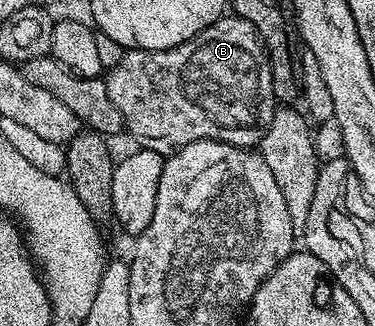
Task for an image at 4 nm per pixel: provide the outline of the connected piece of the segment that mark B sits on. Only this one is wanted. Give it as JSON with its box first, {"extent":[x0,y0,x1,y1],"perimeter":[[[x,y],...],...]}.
{"extent":[104,16,267,156],"perimeter":[[[222,16],[217,21],[210,24],[206,30],[194,34],[191,40],[187,40],[183,44],[179,44],[175,48],[167,48],[166,50],[135,50],[126,49],[123,60],[113,69],[104,75],[107,90],[114,101],[115,106],[119,108],[119,112],[125,120],[125,127],[128,133],[133,133],[137,137],[136,145],[143,150],[150,150],[162,156],[168,156],[181,150],[187,144],[198,142],[204,138],[210,138],[216,142],[226,142],[232,146],[243,146],[253,148],[260,143],[263,133],[262,127],[257,127],[257,97],[261,94],[261,61],[266,61],[267,51],[257,35],[257,29],[253,27],[247,20],[236,16]]]}

